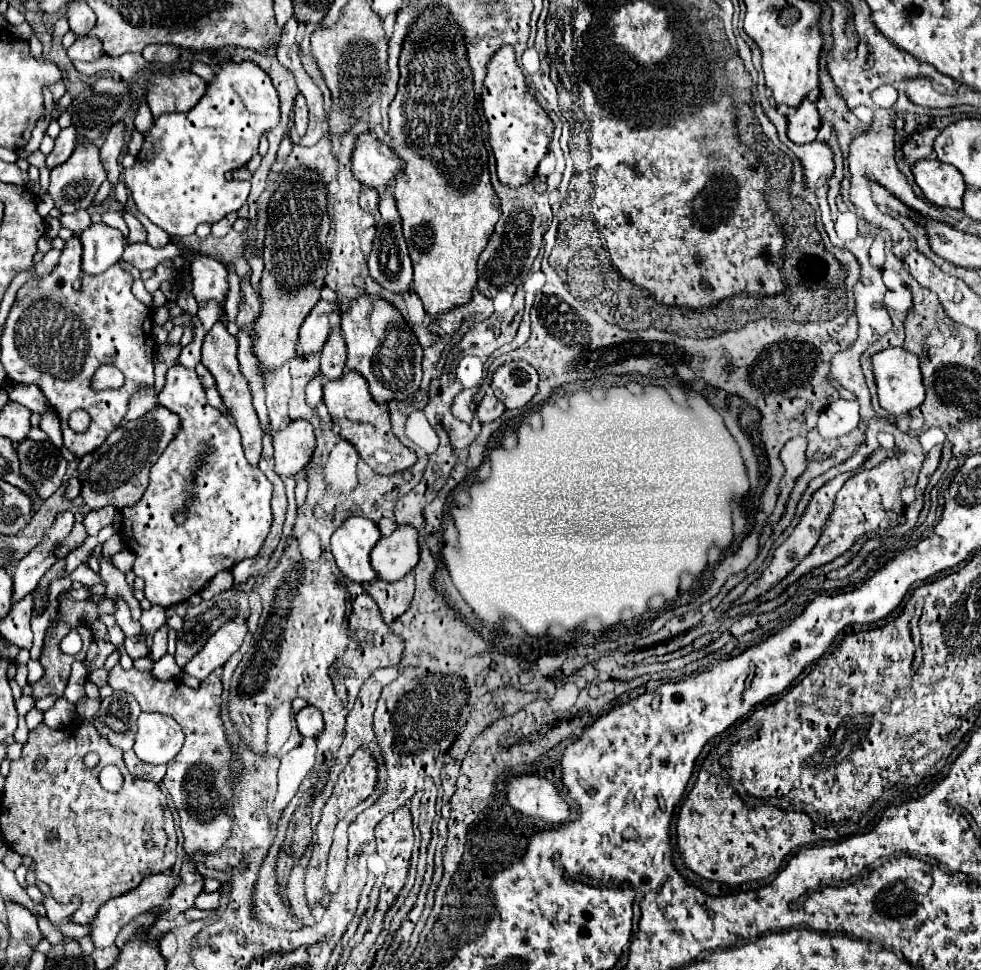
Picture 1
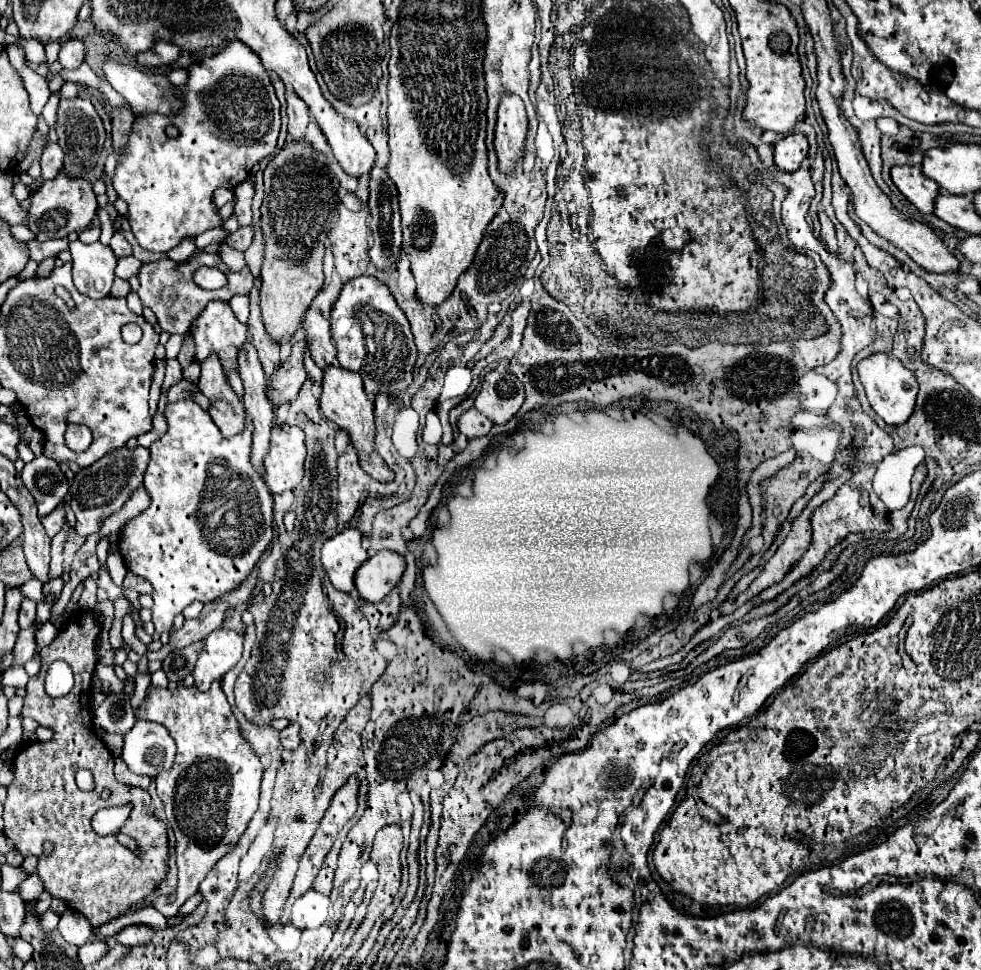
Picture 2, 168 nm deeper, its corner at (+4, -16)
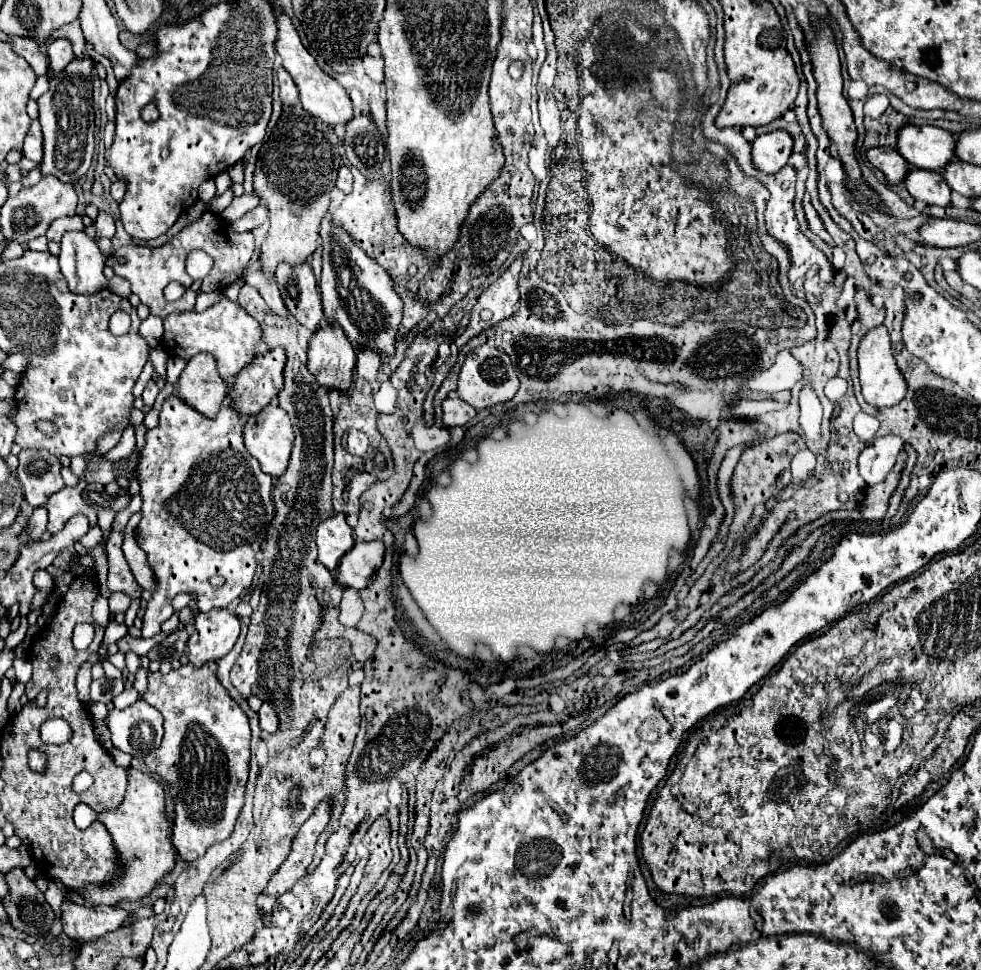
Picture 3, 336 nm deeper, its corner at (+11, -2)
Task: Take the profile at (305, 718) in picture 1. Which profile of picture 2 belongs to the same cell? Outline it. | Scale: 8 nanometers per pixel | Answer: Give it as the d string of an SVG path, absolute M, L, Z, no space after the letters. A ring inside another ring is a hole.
M289 724L285 730L279 734L279 742L285 750L295 750L299 746L299 724Z

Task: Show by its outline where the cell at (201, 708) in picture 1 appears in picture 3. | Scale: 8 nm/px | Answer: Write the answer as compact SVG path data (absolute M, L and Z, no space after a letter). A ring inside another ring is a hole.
M190 664L180 666L178 670L170 670L168 674L154 672L148 674L148 690L144 692L142 700L158 708L164 716L164 738L158 750L146 754L146 766L154 776L158 776L166 786L174 802L174 828L172 828L172 844L180 860L194 862L196 858L204 856L204 852L220 842L226 840L238 814L244 806L244 790L248 782L250 770L250 724L244 710L228 696L226 688L218 682L216 674L210 666L194 668Z

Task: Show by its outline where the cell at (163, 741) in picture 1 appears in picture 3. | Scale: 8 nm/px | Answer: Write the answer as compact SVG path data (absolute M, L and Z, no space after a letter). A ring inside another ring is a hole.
M138 700L124 710L116 710L116 708L108 710L106 724L108 724L108 730L112 732L112 742L118 750L128 752L132 756L142 754L140 740L132 740L134 730L138 728L140 722L146 722L152 728L150 746L154 744L158 748L164 736L164 728L162 728L162 714L154 706L146 704L144 700Z

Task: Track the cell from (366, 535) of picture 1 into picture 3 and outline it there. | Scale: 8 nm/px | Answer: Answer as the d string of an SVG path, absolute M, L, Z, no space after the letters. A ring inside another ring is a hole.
M336 514L320 522L318 532L316 532L316 546L318 546L320 562L330 572L336 572L340 558L354 546L352 528L348 526L344 514Z

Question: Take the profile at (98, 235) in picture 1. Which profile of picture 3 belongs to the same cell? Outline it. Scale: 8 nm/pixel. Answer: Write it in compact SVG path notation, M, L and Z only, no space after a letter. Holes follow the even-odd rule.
M84 230L62 236L62 252L58 258L60 270L74 294L94 294L108 286L104 276L106 256L98 248L98 242Z

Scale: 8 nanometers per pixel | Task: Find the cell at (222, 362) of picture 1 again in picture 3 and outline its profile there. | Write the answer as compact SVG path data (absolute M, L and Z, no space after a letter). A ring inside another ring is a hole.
M202 352L190 358L174 392L204 416L216 418L224 398L228 398L228 384L220 378L212 354Z

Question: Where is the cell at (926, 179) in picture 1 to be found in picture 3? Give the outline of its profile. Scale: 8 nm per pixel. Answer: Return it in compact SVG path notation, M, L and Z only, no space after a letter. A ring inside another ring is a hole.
M880 146L880 148L868 150L866 156L872 166L876 166L878 170L884 172L884 176L888 178L890 184L894 184L894 186L904 184L904 180L908 176L908 162L902 158L902 154L898 150Z

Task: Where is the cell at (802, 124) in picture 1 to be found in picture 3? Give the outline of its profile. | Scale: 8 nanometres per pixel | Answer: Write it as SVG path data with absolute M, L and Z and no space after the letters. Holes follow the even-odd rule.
M774 130L768 134L760 134L752 142L752 160L758 170L762 172L776 172L786 166L792 154L792 136L786 130Z

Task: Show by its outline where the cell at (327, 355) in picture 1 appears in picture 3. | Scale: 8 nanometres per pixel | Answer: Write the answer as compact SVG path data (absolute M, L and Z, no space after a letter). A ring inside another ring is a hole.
M304 262L304 266L280 264L276 270L276 282L288 312L310 332L316 332L322 324L324 314L320 306L320 292L316 288L316 278L310 264L308 262Z

